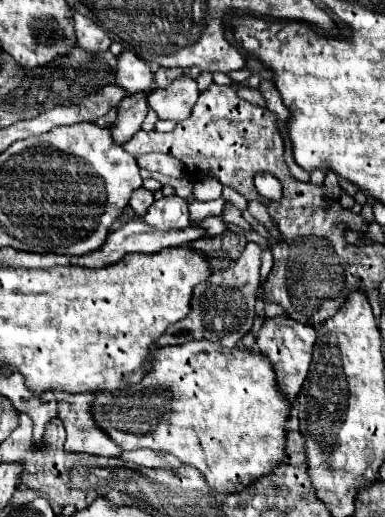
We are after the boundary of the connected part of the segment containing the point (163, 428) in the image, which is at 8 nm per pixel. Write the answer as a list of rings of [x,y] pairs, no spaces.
[[[193,339],[183,345],[155,349],[155,365],[151,365],[151,373],[147,373],[137,385],[97,393],[93,401],[93,417],[123,451],[147,447],[173,453],[181,463],[197,467],[213,489],[235,493],[247,489],[247,485],[257,479],[271,475],[283,461],[287,443],[285,425],[291,417],[293,403],[281,393],[275,379],[271,361],[263,353],[245,347],[225,349],[209,339]]]

